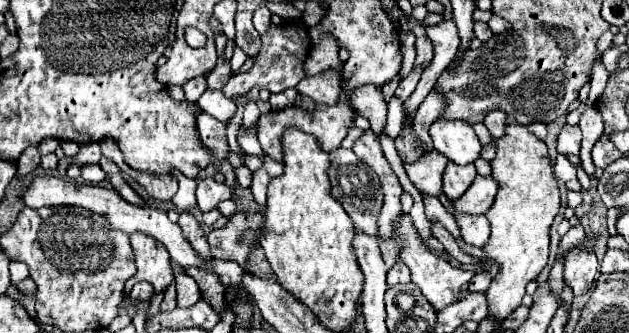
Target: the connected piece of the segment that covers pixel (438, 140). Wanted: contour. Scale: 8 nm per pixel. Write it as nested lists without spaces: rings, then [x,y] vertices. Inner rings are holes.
[[[439,117],[429,129],[433,147],[457,165],[473,163],[481,153],[481,143],[473,127],[459,119]]]

